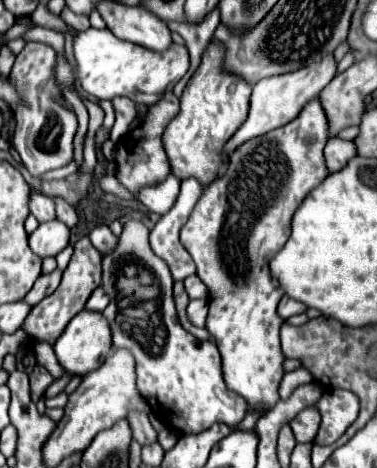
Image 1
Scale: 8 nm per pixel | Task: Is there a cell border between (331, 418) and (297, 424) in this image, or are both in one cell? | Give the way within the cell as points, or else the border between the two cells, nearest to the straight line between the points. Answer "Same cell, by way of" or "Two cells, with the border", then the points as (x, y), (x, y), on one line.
Two cells, with the border (313, 406), (319, 408), (322, 417), (322, 421), (314, 442)

